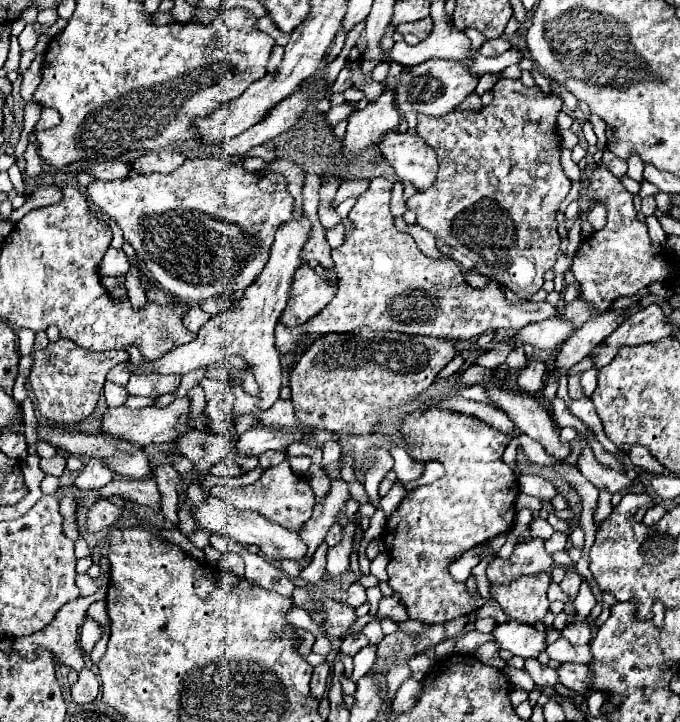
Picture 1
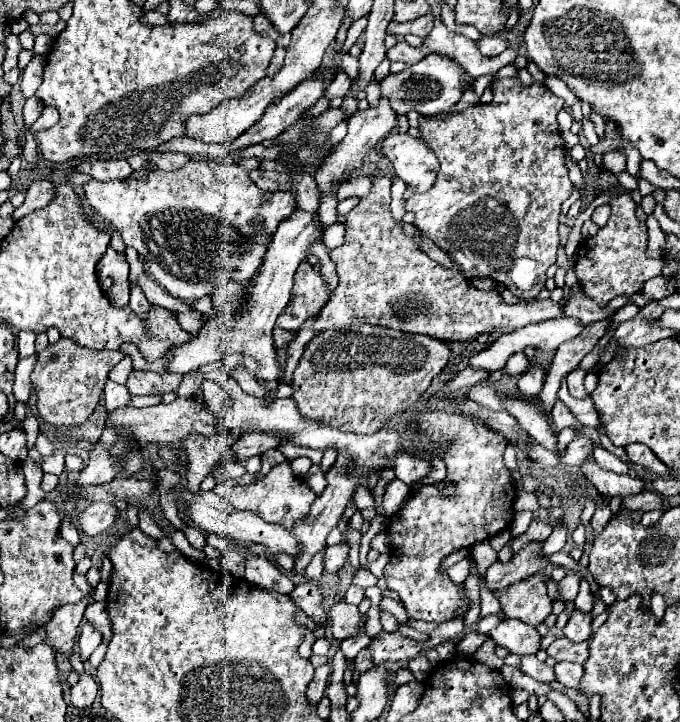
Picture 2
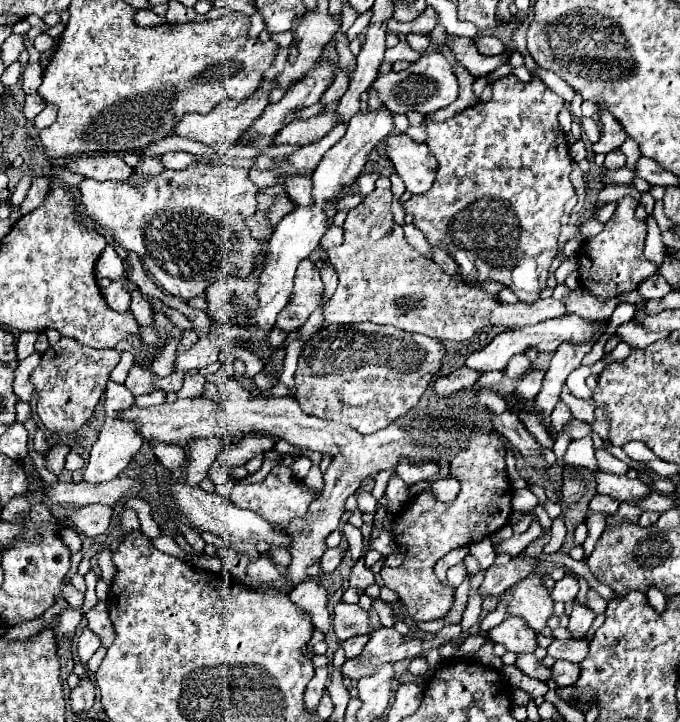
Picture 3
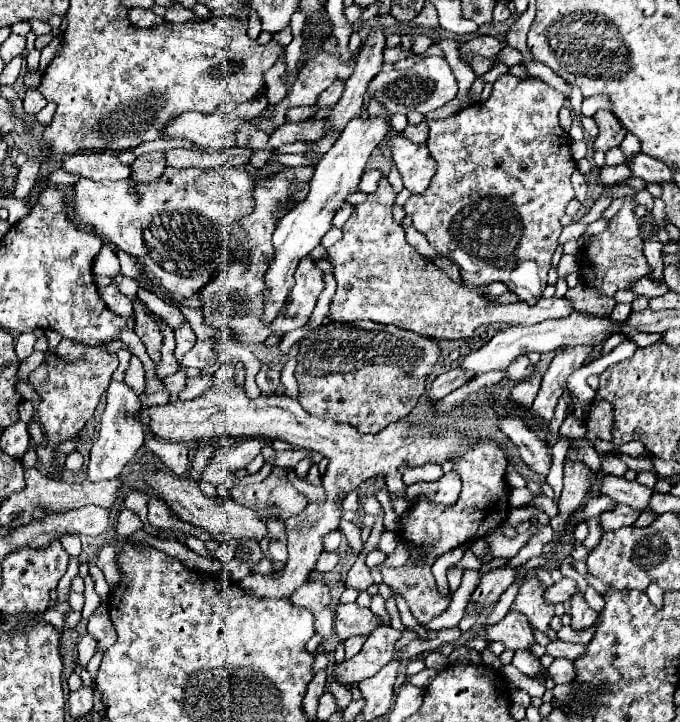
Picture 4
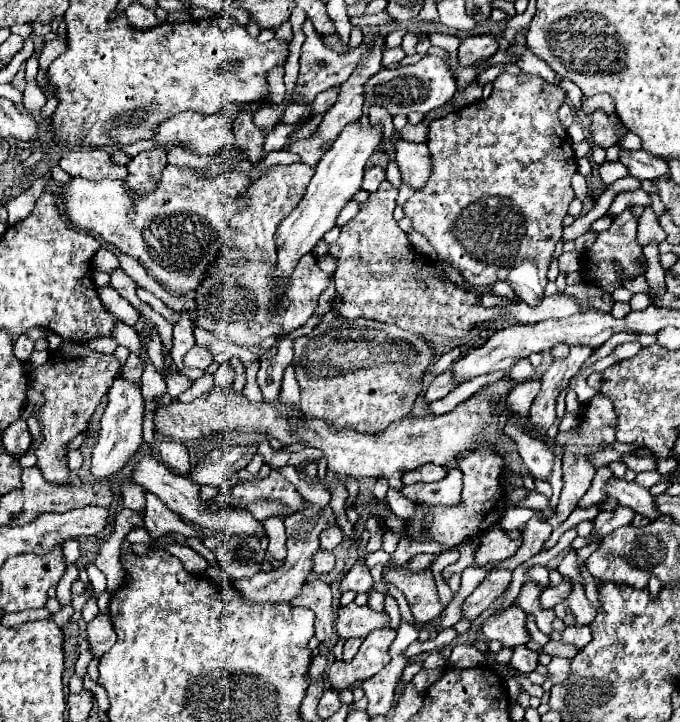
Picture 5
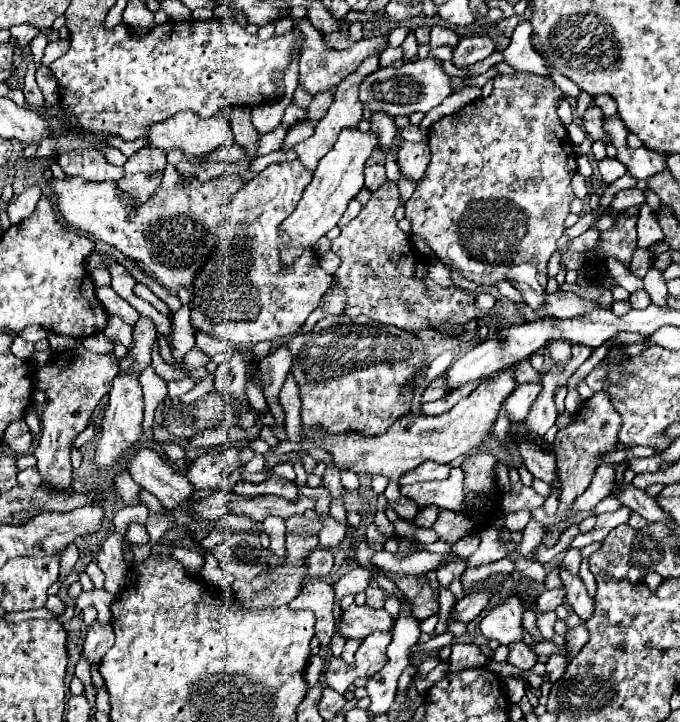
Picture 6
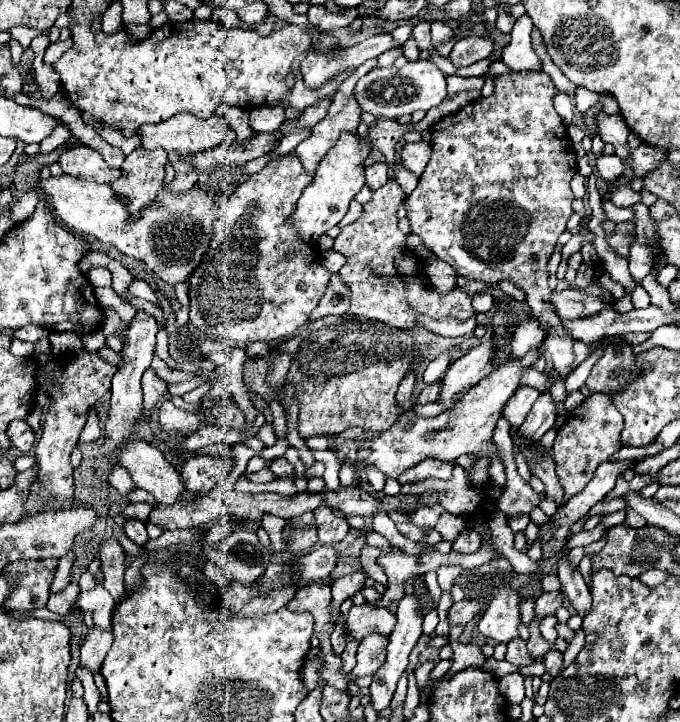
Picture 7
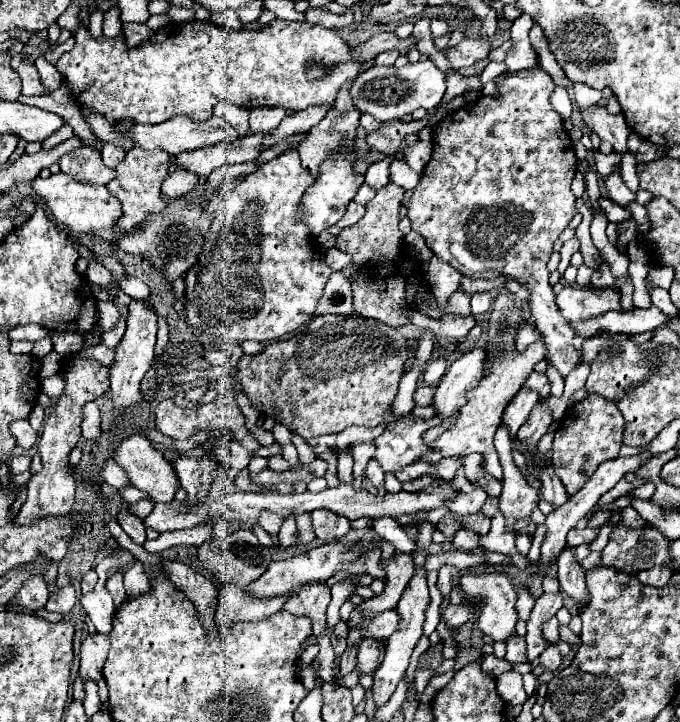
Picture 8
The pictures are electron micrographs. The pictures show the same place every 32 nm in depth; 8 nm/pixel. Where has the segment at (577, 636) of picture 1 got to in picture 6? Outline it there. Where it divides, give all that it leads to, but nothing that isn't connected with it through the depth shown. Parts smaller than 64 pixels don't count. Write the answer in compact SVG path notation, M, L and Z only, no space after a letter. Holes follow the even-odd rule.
M560 568L560 578L562 578L562 586L566 590L566 600L568 604L572 606L572 610L580 616L580 620L588 620L592 616L592 610L594 610L594 604L592 604L592 598L588 596L586 592L586 586L582 582L582 578L576 574L570 574L568 570Z

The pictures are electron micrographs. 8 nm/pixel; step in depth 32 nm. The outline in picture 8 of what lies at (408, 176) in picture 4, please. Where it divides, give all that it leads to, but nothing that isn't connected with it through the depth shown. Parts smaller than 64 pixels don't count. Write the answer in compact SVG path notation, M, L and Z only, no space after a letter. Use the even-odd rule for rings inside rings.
M418 140L416 144L412 144L412 146L408 146L408 148L404 150L404 160L412 166L412 170L416 170L416 172L422 174L424 166L426 166L428 160L430 160L430 154L432 154L432 144Z

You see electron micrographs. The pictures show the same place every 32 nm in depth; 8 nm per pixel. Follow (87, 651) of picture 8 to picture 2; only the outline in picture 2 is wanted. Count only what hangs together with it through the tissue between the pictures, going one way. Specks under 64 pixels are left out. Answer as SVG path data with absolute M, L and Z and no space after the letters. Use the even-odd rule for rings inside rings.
M94 602L92 606L86 608L84 616L102 634L102 642L110 644L110 640L112 640L112 624L110 624L110 618L108 618L106 602Z

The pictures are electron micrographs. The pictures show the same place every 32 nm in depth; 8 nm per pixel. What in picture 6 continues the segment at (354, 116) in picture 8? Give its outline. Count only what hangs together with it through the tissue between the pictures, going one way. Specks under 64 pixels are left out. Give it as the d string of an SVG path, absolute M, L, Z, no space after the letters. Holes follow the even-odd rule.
M378 54L372 56L372 58L366 58L352 74L348 74L348 76L338 84L336 94L334 94L334 102L332 102L332 106L328 108L326 116L316 124L314 134L312 134L308 140L302 140L300 144L294 146L294 152L298 154L300 162L302 162L308 170L316 168L316 160L320 160L320 156L324 156L324 152L328 152L328 148L332 148L332 144L336 142L336 136L340 134L340 130L344 130L344 128L356 128L356 126L358 126L358 122L362 120L362 104L360 104L360 100L358 100L358 84L360 84L360 80L362 80L364 76L368 76L368 74L374 72L376 68L378 68Z

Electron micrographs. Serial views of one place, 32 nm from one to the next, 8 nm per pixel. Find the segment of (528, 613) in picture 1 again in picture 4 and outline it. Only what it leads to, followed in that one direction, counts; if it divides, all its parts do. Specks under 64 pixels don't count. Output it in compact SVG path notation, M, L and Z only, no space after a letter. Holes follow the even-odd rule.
M532 576L524 578L520 592L512 604L512 610L522 612L530 620L530 624L534 624L540 632L548 632L550 620L554 616L554 606L548 606L542 594L544 594L544 586L536 578Z

